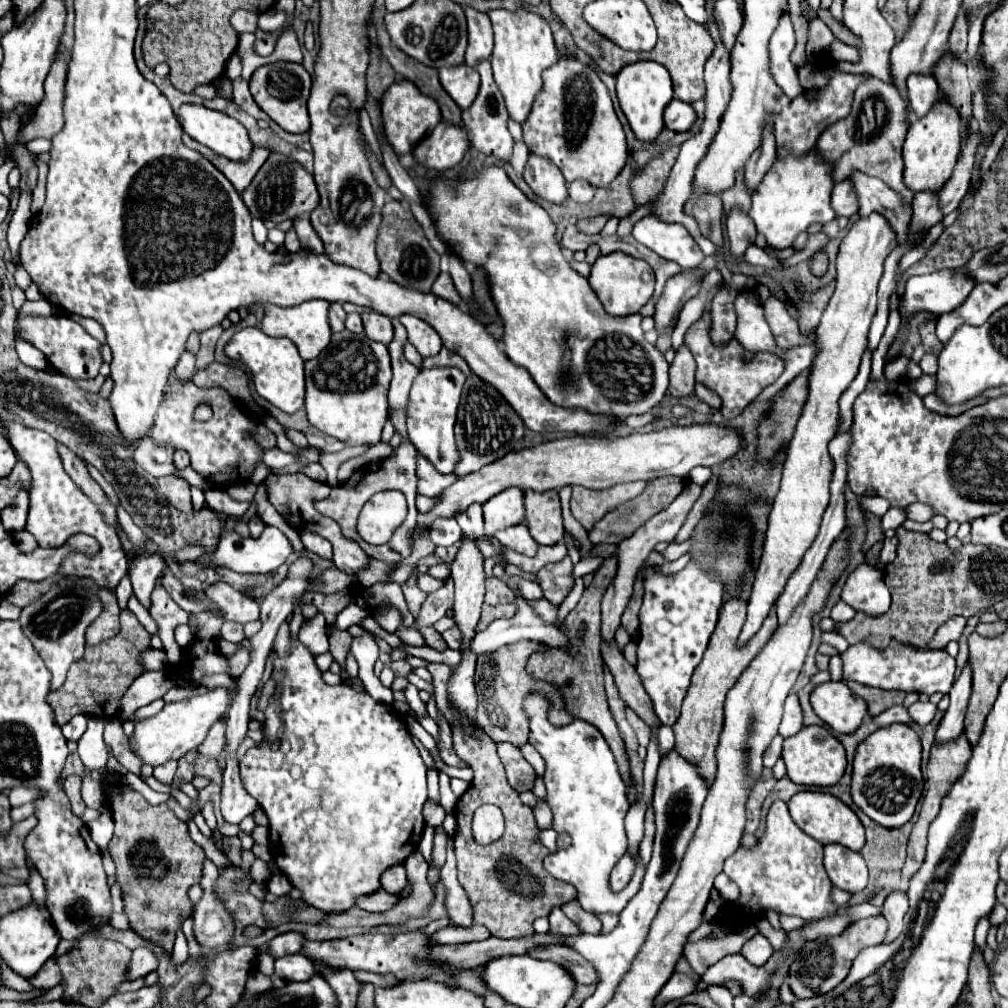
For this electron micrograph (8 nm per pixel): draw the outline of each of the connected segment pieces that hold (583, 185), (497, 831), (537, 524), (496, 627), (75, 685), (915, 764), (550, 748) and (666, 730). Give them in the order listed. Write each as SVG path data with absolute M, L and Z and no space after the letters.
M572 181L568 183L568 197L574 199L576 203L588 203L594 197L596 187L586 183L586 181Z
M483 805L476 809L472 820L474 839L482 845L488 845L502 837L504 817L496 805Z
M526 491L526 525L538 545L556 545L562 541L564 525L556 491L542 495Z
M516 591L516 605L518 611L512 619L497 619L490 624L490 627L476 635L474 639L474 651L488 653L502 645L514 643L518 639L534 639L538 643L544 643L548 647L556 647L562 651L570 649L570 641L566 633L560 631L558 625L544 623L540 615L528 605L528 601Z
M126 609L122 611L120 633L98 645L86 645L82 659L78 659L70 671L66 683L48 695L50 707L56 713L56 723L64 725L74 715L88 715L96 719L112 719L120 711L120 699L136 677L146 669L142 665L142 651L150 647L150 633L142 627L136 615Z
M888 725L866 737L854 755L852 799L854 803L882 827L902 827L916 811L916 803L924 789L920 773L922 745L916 731L908 725Z
M540 693L526 695L524 713L530 721L528 743L536 747L546 761L544 783L548 791L546 801L554 813L552 829L556 833L568 833L572 839L570 847L546 855L544 867L556 879L576 887L578 901L586 911L620 913L636 891L620 891L614 895L608 885L612 867L626 853L624 817L630 809L614 753L592 723L574 719L566 727L554 727L548 721L548 699Z
M660 727L658 729L658 751L660 757L668 755L668 751L674 747L674 733L670 731L670 727Z

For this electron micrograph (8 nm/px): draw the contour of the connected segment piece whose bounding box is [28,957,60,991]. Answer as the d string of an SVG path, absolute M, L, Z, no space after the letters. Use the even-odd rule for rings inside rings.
M54 957L48 959L48 961L42 965L42 969L40 969L34 977L28 979L28 983L30 983L34 989L44 989L44 991L56 987L58 981L60 981L60 969L58 969L58 963L56 963Z

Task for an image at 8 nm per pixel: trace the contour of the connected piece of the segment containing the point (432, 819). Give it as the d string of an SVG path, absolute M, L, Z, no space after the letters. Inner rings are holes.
M428 801L428 803L424 805L424 819L426 819L426 825L438 827L438 825L442 825L444 817L446 817L446 813L444 813L444 809L442 809L440 805L436 805L436 803L432 803L432 801Z

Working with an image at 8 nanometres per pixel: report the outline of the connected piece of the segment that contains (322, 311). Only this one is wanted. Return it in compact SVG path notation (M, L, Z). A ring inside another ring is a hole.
M314 299L310 303L302 303L298 307L288 307L288 309L266 305L266 317L262 319L260 329L270 337L288 337L296 345L300 357L304 361L310 361L314 357L318 357L320 351L330 343L332 331L330 331L328 319L326 319L328 307L330 307L330 303L322 303L320 299Z

